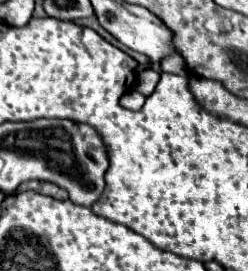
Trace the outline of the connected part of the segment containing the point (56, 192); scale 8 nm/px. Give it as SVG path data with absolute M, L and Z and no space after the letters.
M24 182L18 186L18 192L26 192L26 190L34 190L38 194L46 194L46 196L52 196L52 198L58 198L58 200L68 200L68 192L62 190L60 186L54 186L54 184L48 184L48 182Z

